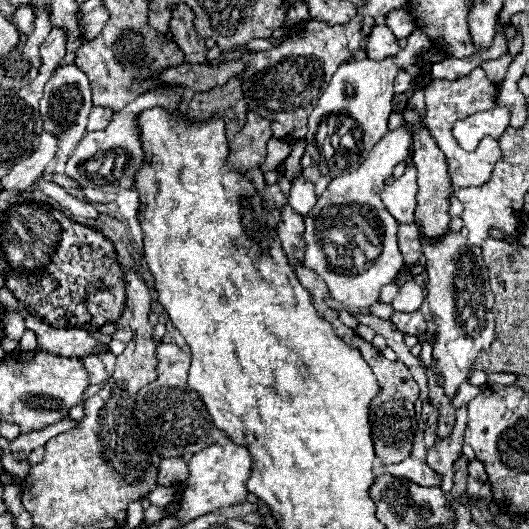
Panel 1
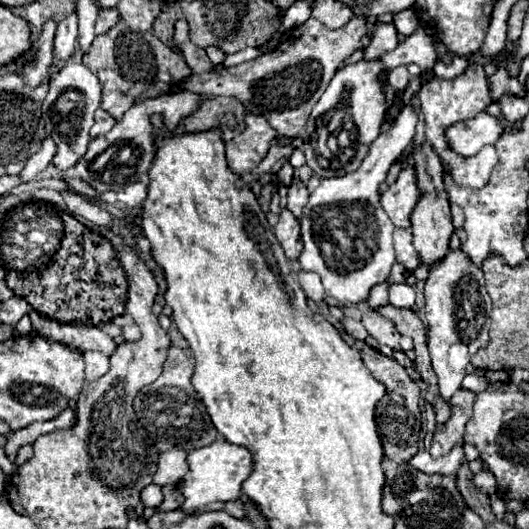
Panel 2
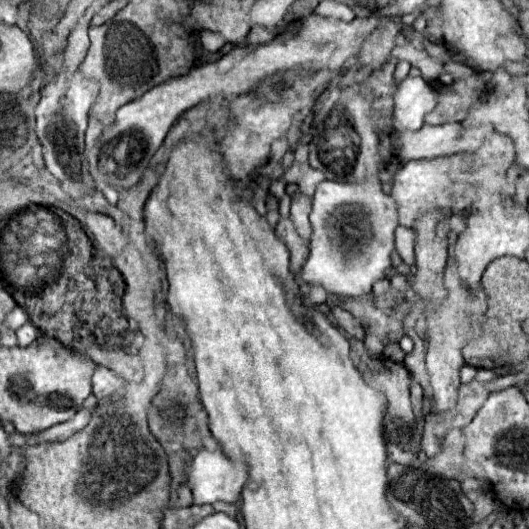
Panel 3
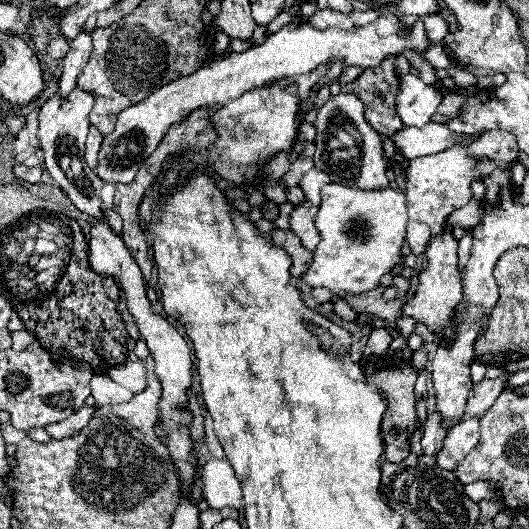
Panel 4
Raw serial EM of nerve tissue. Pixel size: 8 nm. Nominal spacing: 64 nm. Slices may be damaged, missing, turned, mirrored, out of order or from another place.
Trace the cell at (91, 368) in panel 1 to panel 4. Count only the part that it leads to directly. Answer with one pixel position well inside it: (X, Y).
(106, 392)

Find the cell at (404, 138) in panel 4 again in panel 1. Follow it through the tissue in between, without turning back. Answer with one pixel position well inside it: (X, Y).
(469, 132)

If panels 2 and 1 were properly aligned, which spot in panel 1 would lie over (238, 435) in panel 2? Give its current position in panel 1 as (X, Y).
(238, 436)

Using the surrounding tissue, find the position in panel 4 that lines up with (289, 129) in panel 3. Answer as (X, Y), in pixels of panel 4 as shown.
(291, 128)

